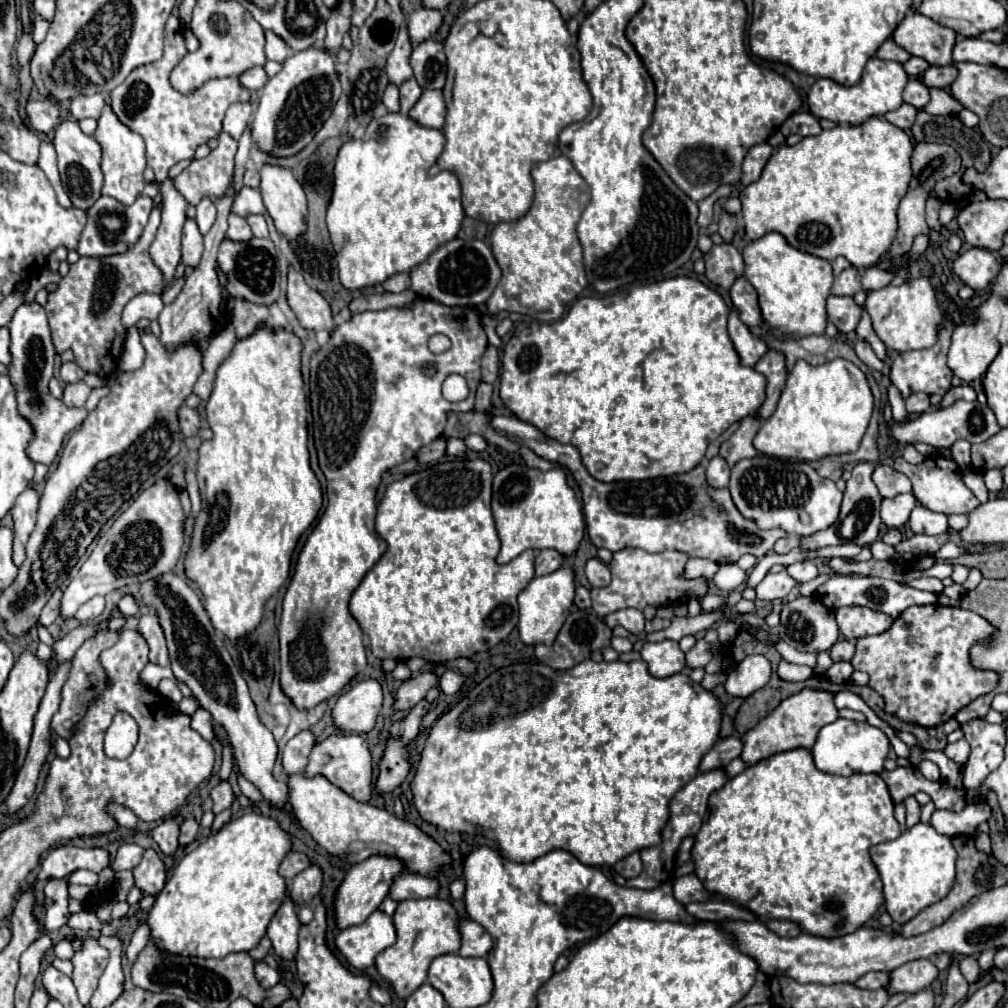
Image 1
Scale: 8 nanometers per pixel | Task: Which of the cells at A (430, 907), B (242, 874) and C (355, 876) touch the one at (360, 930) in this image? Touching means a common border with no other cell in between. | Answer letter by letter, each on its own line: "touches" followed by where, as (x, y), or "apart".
A: touches (392, 944)
B: apart
C: touches (360, 922)

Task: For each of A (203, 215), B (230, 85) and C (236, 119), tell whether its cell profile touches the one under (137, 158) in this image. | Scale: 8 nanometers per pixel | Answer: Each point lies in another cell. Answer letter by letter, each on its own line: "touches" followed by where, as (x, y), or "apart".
A: apart
B: touches (130, 130)
C: apart

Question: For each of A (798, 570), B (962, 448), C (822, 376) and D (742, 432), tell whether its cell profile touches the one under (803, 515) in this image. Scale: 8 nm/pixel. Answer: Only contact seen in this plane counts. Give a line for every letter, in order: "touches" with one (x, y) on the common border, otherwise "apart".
A: apart
B: apart
C: touches (786, 458)
D: touches (744, 458)

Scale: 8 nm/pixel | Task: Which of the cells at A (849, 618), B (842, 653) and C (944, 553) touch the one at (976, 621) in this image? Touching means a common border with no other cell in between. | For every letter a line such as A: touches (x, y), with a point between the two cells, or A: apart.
A: touches (875, 634)
B: touches (854, 651)
C: apart

